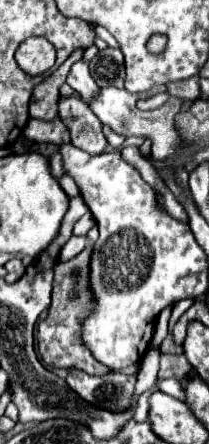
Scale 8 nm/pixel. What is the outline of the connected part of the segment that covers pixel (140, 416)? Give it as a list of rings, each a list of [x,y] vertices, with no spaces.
[[[155,384],[155,386],[151,386],[147,392],[143,392],[143,394],[139,396],[139,404],[137,404],[135,414],[133,414],[135,420],[147,420],[147,414],[149,414],[149,396],[151,396],[153,392],[157,392],[157,390],[159,390],[159,388],[157,388],[157,384]]]

